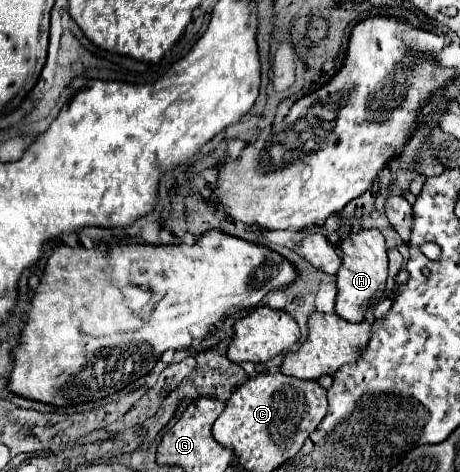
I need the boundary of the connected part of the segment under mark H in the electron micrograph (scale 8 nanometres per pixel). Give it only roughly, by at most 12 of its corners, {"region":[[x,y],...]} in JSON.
{"region":[[378,230],[340,242],[336,314],[360,322],[388,280]]}

